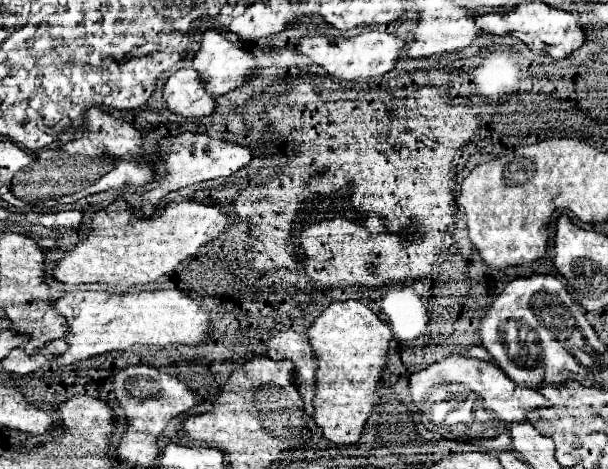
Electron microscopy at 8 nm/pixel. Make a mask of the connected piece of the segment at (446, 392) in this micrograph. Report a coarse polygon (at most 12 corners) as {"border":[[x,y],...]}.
{"border":[[448,356],[410,376],[412,400],[482,398],[502,422],[486,450],[514,450],[506,426],[550,402],[496,364]]}

